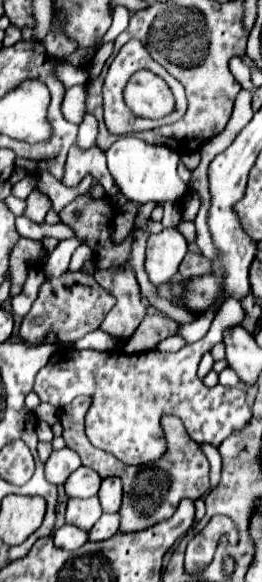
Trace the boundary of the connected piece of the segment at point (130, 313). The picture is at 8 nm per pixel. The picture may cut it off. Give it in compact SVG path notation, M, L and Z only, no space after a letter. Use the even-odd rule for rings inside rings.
M122 266L110 270L96 270L94 278L116 298L116 306L106 314L100 328L104 332L110 332L110 336L116 336L120 344L126 344L148 310L142 300L136 276L130 266Z

